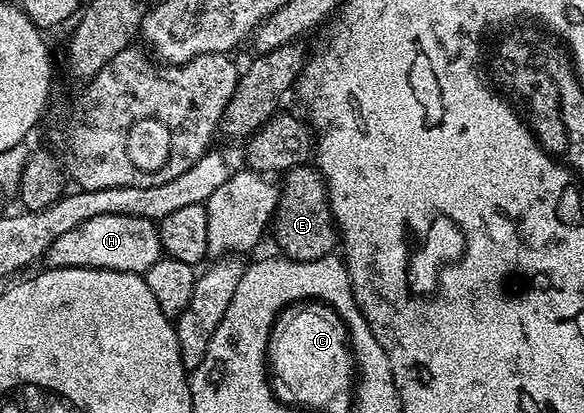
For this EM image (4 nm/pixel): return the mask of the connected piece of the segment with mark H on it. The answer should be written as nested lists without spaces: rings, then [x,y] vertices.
[[[96,215],[83,225],[63,233],[45,251],[44,262],[49,267],[90,267],[100,271],[126,271],[144,275],[155,261],[163,258],[161,238],[157,232],[158,224],[151,219],[131,217],[130,215]]]

